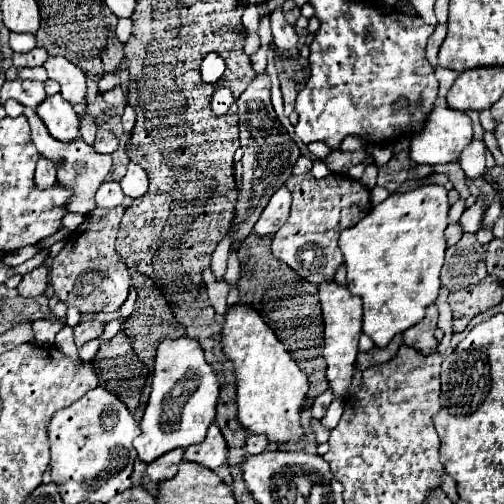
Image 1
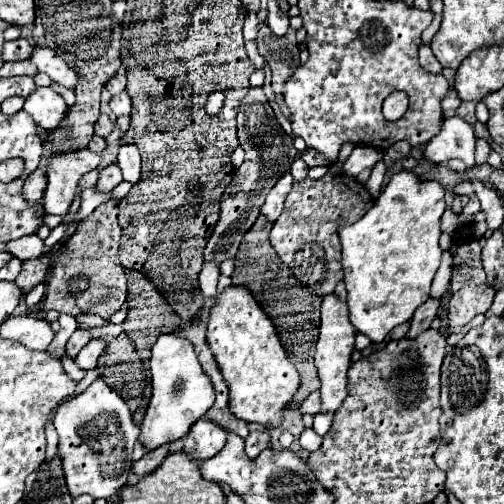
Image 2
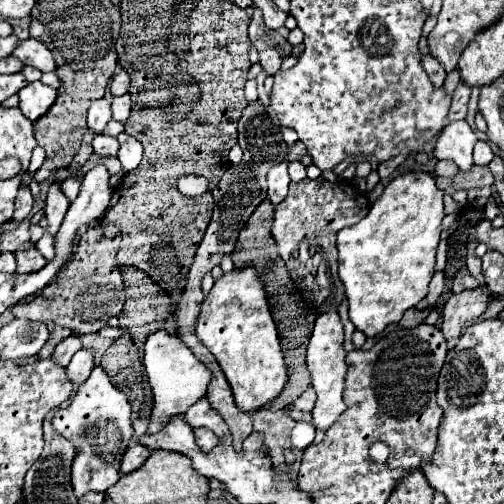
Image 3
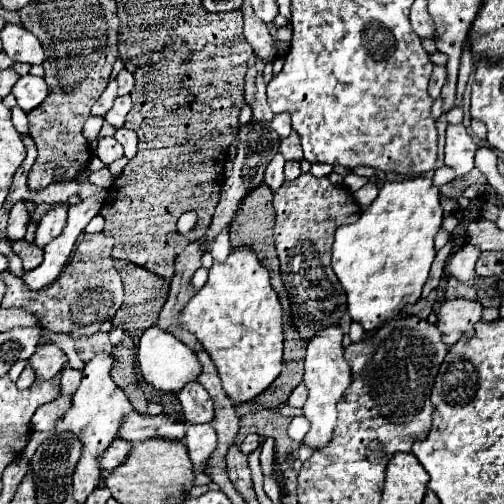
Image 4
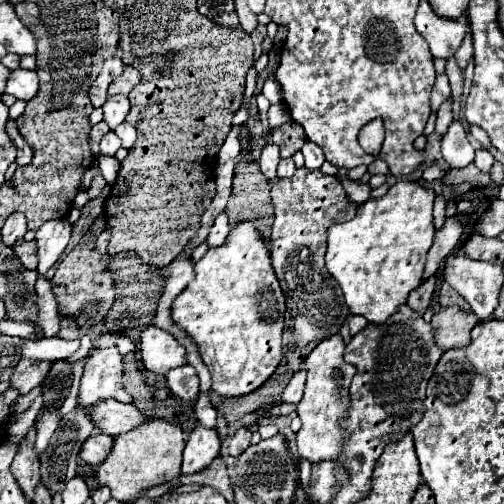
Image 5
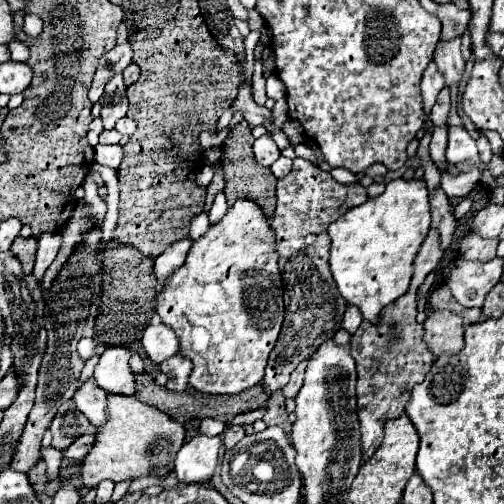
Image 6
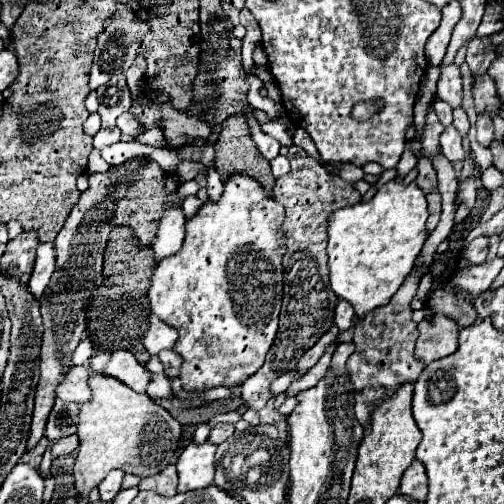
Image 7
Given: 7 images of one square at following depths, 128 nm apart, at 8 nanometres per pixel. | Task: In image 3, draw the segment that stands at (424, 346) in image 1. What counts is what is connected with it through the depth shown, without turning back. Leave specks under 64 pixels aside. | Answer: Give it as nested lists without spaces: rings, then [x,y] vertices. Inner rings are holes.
[[[434,272],[432,280],[430,280],[430,286],[428,286],[428,294],[426,294],[424,300],[420,300],[420,304],[416,308],[424,310],[424,308],[436,304],[438,296],[442,294],[442,290],[444,290],[444,272]]]

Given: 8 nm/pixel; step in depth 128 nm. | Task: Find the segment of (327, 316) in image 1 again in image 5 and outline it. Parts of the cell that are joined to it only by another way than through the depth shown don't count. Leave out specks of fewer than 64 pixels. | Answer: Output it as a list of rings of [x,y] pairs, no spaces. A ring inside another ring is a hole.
[[[334,334],[322,340],[302,362],[302,368],[308,372],[304,396],[296,408],[302,428],[296,434],[298,440],[298,454],[300,458],[308,460],[310,464],[318,464],[324,460],[336,460],[344,450],[344,428],[340,428],[346,412],[350,410],[350,394],[348,386],[356,372],[356,366],[344,360],[344,342],[340,334]]]

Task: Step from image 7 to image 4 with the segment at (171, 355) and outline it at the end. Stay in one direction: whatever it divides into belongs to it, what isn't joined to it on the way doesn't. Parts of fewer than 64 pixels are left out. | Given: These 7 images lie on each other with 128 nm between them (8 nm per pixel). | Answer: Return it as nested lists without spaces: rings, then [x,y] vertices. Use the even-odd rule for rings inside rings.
[[[198,380],[188,382],[176,396],[178,396],[182,410],[184,410],[184,416],[190,424],[210,422],[214,418],[212,398],[208,396],[206,388]]]

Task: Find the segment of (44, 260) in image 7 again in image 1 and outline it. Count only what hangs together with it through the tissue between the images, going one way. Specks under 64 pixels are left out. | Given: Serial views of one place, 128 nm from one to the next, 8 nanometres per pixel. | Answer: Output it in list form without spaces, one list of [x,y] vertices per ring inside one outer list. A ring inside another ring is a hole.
[[[24,108],[24,116],[30,122],[32,128],[32,142],[36,144],[38,152],[48,158],[50,162],[56,162],[56,182],[72,192],[72,196],[66,200],[64,208],[68,212],[78,212],[78,214],[88,214],[94,210],[94,194],[98,186],[104,182],[104,178],[110,174],[112,168],[112,158],[110,154],[100,154],[92,146],[88,146],[82,138],[76,138],[72,142],[62,142],[50,136],[50,132],[44,128],[42,120],[36,116],[34,108]]]

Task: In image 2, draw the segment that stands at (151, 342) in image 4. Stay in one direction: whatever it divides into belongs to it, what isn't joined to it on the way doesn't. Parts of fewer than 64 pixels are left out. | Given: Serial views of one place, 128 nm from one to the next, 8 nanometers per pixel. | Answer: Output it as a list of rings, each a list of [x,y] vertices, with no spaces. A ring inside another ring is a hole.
[[[174,334],[158,336],[152,346],[150,356],[150,372],[152,372],[152,398],[148,404],[148,412],[140,426],[140,442],[146,450],[158,448],[166,444],[166,440],[176,440],[188,434],[188,428],[206,414],[210,404],[214,402],[214,386],[210,378],[204,374],[192,344]]]

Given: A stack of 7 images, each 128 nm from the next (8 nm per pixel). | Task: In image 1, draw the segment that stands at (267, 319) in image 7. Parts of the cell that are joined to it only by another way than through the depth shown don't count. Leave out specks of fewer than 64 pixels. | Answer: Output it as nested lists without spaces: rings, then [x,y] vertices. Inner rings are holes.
[[[246,304],[230,306],[222,322],[220,344],[226,358],[234,364],[238,422],[254,434],[264,434],[270,442],[298,440],[302,436],[300,410],[308,392],[308,378],[262,316]]]

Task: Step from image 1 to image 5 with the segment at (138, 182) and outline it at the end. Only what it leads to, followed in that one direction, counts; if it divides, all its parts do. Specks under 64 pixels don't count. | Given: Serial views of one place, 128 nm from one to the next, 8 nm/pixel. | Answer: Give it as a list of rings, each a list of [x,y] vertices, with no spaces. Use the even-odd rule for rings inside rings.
[[[122,122],[114,132],[122,140],[122,146],[124,148],[132,148],[132,144],[136,142],[136,128],[132,124],[128,124],[128,122]]]

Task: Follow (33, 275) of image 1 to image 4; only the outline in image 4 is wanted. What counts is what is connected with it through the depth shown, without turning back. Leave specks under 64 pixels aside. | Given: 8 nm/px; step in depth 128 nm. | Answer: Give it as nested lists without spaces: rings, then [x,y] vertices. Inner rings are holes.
[[[18,240],[18,242],[12,242],[12,250],[22,258],[22,264],[24,264],[24,270],[32,270],[36,266],[40,266],[42,262],[42,248],[36,248],[34,244],[26,242],[26,240]]]

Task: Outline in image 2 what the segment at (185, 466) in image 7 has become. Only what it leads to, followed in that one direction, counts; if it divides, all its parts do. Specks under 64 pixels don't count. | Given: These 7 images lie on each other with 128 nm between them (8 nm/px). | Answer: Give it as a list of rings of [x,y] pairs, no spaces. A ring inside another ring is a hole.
[[[200,418],[184,438],[186,452],[198,460],[214,456],[216,452],[220,452],[220,448],[224,448],[224,444],[226,432],[220,426],[212,424],[212,420],[208,418]]]

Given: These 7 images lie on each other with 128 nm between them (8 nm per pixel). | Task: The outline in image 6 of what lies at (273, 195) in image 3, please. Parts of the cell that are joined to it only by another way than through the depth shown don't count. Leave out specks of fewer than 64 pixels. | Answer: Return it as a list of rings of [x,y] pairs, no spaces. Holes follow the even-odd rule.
[[[260,136],[254,140],[254,156],[262,166],[270,166],[280,156],[280,150],[270,136]]]

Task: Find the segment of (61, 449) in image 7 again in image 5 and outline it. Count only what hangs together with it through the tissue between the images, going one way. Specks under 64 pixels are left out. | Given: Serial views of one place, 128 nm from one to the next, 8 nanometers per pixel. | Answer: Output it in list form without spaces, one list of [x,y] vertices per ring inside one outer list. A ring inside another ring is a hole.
[[[92,434],[80,448],[80,460],[90,464],[90,466],[96,466],[100,464],[100,460],[104,460],[104,456],[108,456],[108,448],[112,446],[112,436],[108,434]]]

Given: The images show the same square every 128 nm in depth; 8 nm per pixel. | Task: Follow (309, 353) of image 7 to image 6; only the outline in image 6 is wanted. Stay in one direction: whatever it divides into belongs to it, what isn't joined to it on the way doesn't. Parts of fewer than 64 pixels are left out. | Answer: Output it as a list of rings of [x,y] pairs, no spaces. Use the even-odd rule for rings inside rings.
[[[302,360],[302,362],[298,364],[298,368],[292,372],[290,382],[282,388],[282,394],[284,394],[286,398],[294,398],[294,396],[296,396],[296,392],[302,388],[302,382],[304,382],[304,370],[306,370],[306,366],[308,366],[308,360]]]

